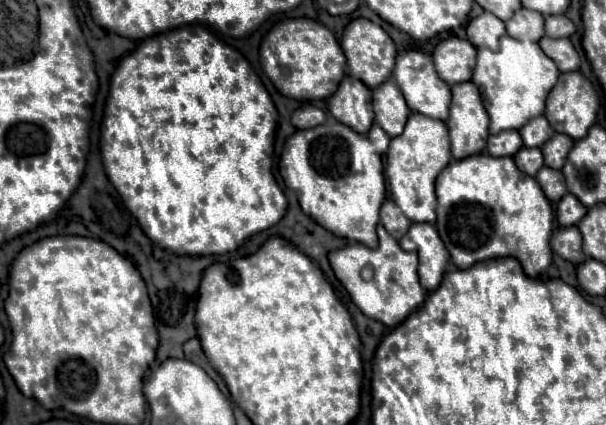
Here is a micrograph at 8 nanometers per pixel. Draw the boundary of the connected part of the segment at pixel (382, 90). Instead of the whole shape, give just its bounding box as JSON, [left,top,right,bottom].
[373,79,411,137]

